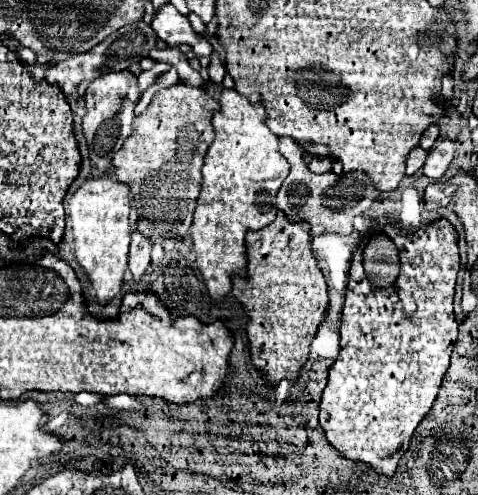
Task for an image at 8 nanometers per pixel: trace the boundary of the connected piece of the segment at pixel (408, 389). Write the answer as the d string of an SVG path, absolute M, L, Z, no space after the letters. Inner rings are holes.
M438 219L434 223L426 223L422 225L416 233L406 233L402 231L396 223L386 223L386 235L392 237L392 241L396 243L398 251L400 251L400 275L396 279L394 285L386 287L386 289L380 289L376 285L372 285L364 273L364 267L362 267L362 251L356 251L354 253L354 259L352 259L352 265L350 265L350 279L348 279L348 287L346 287L346 301L344 301L344 309L342 309L342 325L340 325L340 355L338 359L334 361L334 365L330 367L328 371L328 385L324 389L324 395L322 395L322 403L320 403L320 425L322 429L326 431L326 437L328 441L348 459L354 459L354 461L364 461L368 465L372 465L378 473L382 475L394 475L396 467L398 467L398 461L402 459L404 451L408 449L408 443L410 443L410 437L414 433L414 429L418 427L418 423L424 419L424 415L430 411L436 395L438 395L438 389L440 389L440 381L450 365L450 353L452 353L452 347L456 343L456 337L458 337L458 323L456 323L456 317L454 317L454 285L456 285L456 273L458 273L458 235L456 235L456 229L450 221L446 219ZM392 295L396 295L398 299L392 301Z

